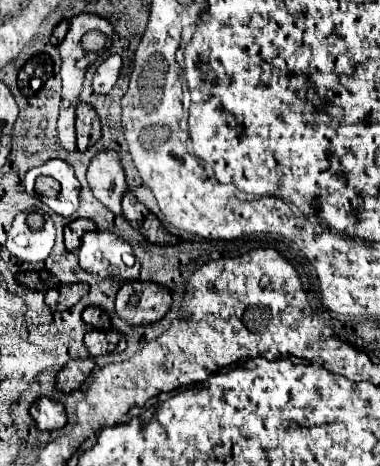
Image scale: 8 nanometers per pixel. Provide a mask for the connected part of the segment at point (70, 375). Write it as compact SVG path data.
M77 359L77 361L69 361L59 373L57 373L57 389L61 393L73 393L77 391L83 381L87 379L87 375L91 373L91 369L95 367L93 359Z

